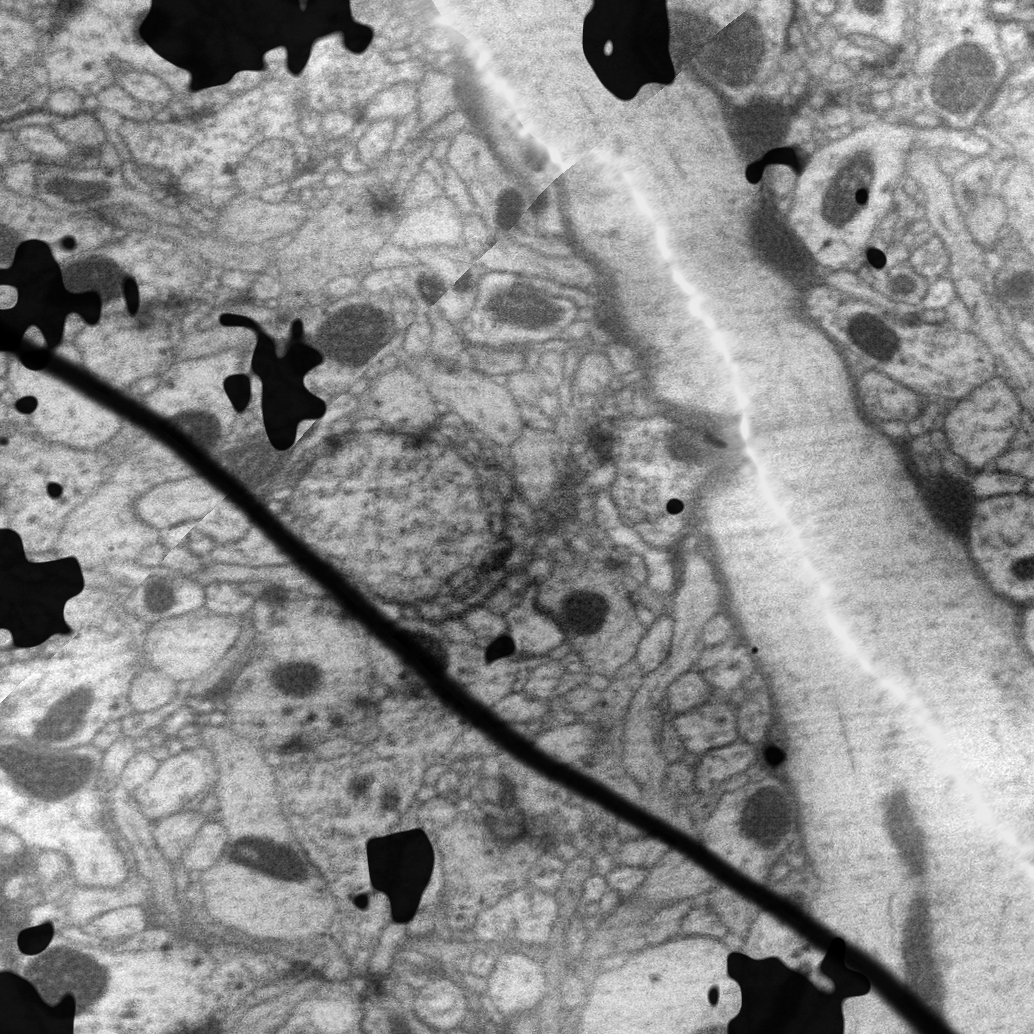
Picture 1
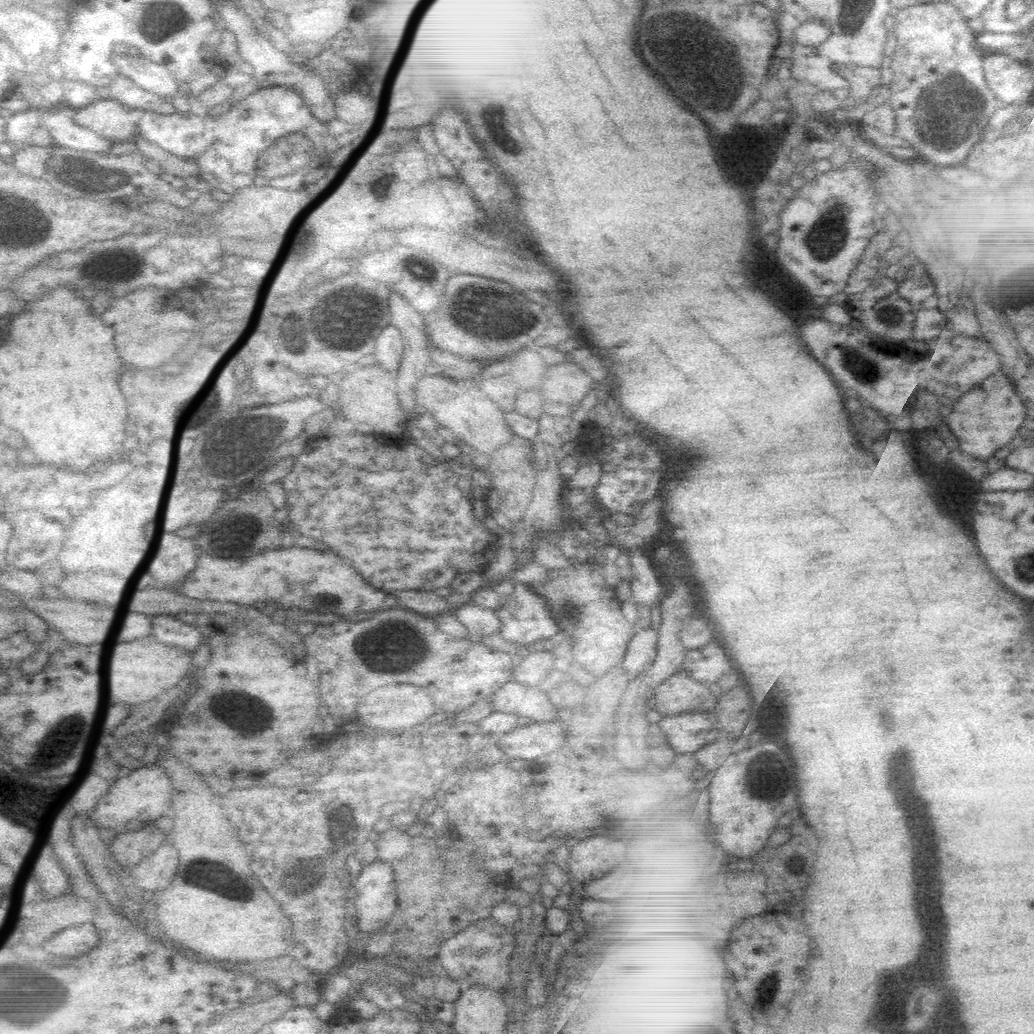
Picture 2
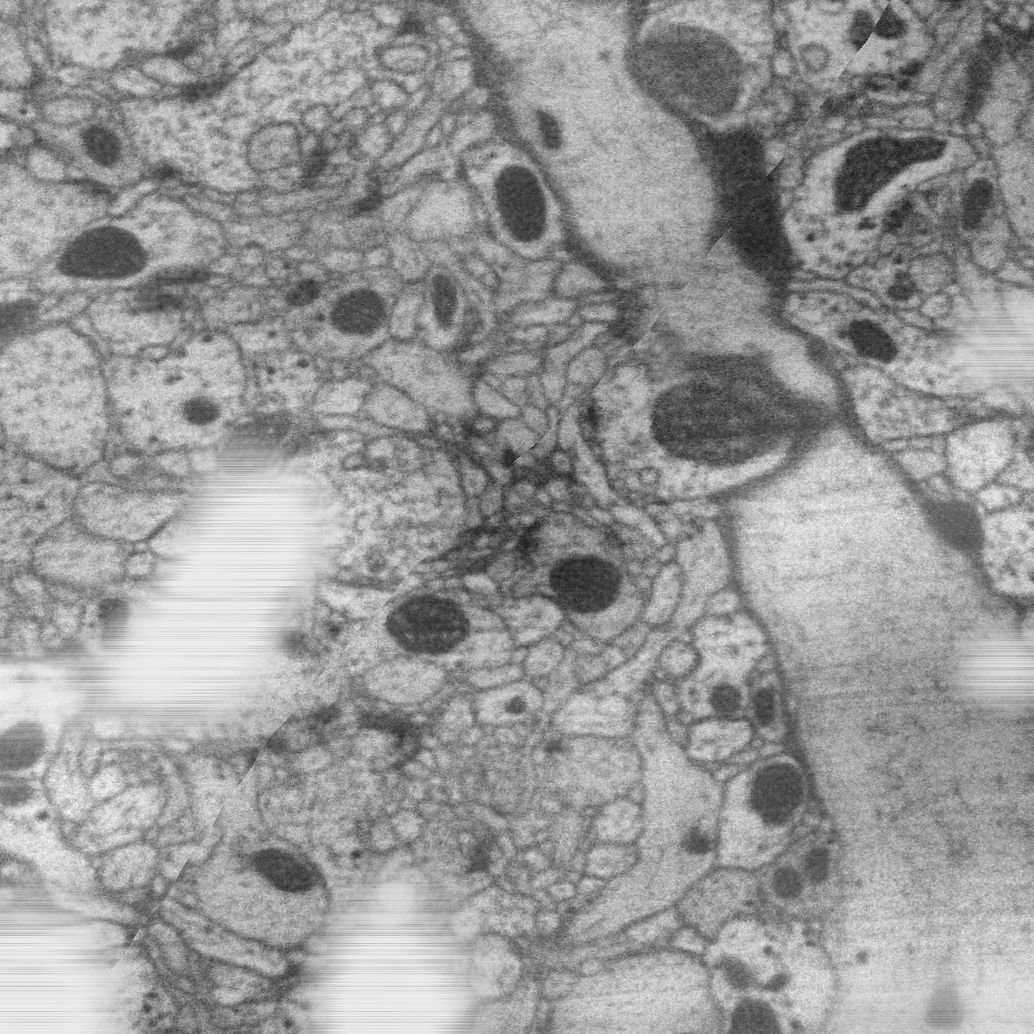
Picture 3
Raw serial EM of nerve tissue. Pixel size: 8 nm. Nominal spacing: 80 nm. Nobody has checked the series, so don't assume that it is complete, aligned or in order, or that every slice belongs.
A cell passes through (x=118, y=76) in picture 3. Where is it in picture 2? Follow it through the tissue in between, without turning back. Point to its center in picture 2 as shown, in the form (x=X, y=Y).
(x=133, y=97)

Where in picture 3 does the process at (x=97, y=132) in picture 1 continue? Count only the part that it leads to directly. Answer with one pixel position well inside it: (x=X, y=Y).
(x=66, y=110)

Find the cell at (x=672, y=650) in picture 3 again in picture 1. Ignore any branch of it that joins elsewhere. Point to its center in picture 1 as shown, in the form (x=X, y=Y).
(x=688, y=693)

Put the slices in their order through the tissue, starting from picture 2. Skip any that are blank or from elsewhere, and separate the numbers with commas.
2, 1, 3

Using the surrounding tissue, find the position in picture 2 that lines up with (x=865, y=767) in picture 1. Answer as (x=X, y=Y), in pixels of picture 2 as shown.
(x=866, y=735)

